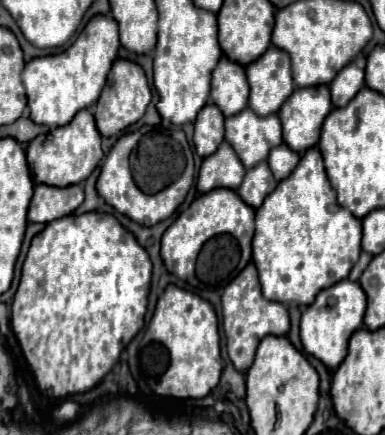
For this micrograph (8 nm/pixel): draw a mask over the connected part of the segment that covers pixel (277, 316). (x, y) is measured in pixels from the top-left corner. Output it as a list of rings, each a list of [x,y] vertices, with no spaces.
[[[248,263],[248,267],[226,289],[223,289],[222,325],[224,335],[228,339],[228,343],[226,343],[228,357],[234,363],[236,371],[240,371],[240,373],[250,369],[256,347],[266,335],[286,335],[290,331],[290,319],[288,319],[286,305],[274,303],[274,301],[268,301],[262,297],[254,263]]]

